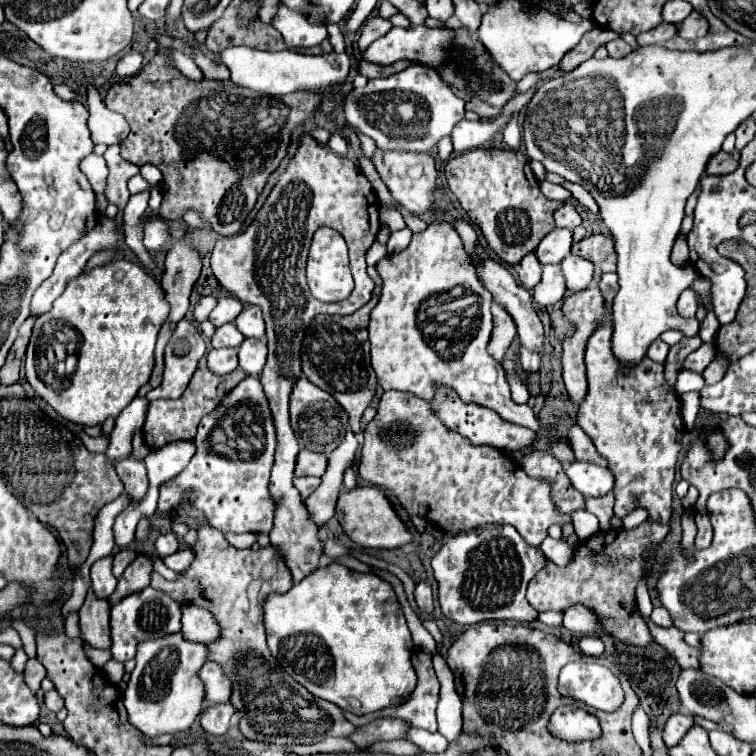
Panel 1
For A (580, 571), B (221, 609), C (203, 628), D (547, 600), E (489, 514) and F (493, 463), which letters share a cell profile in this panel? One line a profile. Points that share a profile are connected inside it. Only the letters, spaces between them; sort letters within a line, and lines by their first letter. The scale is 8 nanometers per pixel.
A D
B
C
E F

